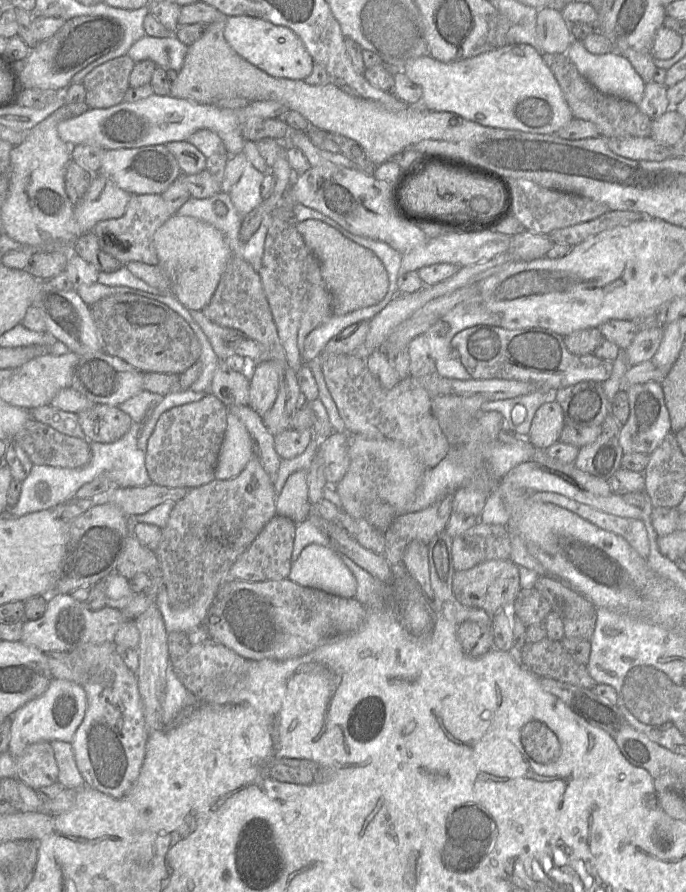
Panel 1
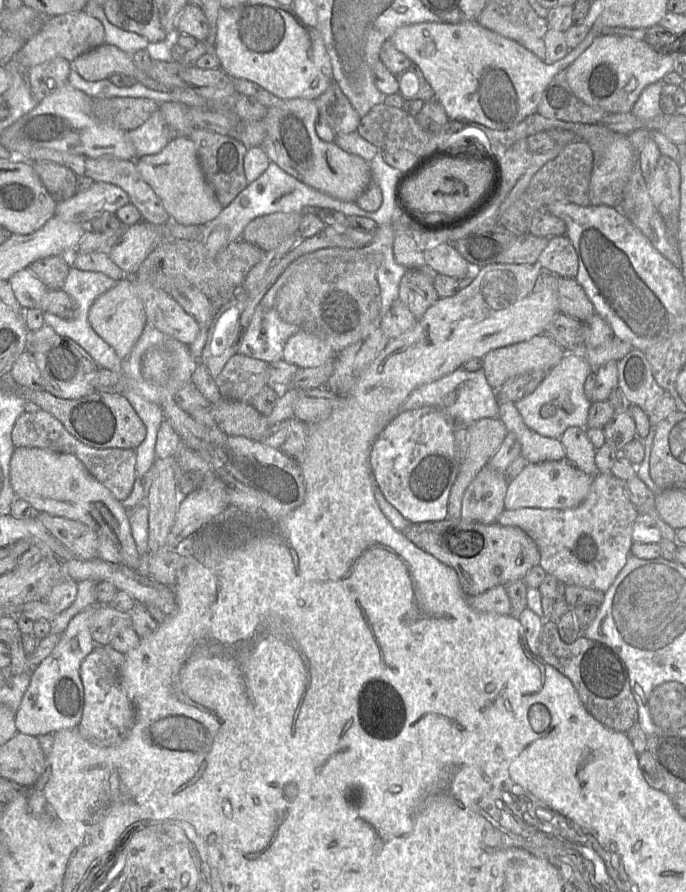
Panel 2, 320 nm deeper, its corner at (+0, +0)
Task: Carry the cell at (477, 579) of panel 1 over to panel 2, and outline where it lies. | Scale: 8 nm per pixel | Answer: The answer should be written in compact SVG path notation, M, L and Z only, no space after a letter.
M445 518L410 523L401 532L417 547L452 567L458 575L462 590L468 596L477 596L495 586L524 580L528 570L540 561L538 547L530 536L519 527L504 526L498 521L483 524L461 518Z

